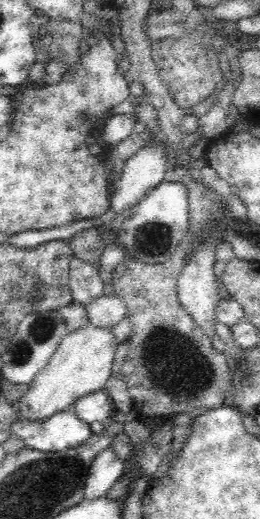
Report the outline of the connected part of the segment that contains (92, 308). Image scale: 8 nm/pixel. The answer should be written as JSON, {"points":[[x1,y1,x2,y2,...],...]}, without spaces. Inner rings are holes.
{"points":[[102,294,85,306,89,324,103,329,112,329,122,319,127,318,127,306,114,294]]}

